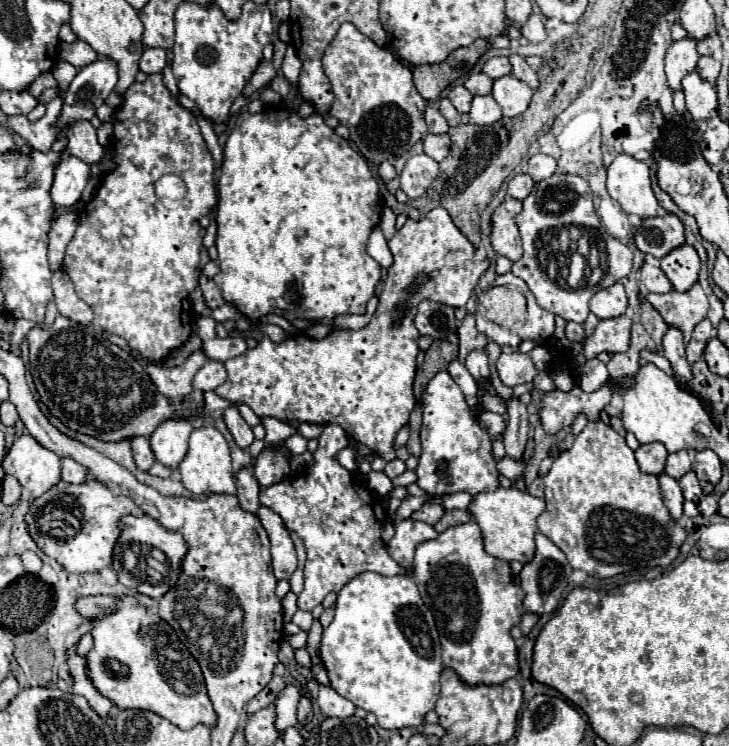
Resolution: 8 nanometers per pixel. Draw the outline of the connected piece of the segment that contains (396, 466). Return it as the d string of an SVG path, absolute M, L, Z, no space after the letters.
M396 458L387 463L387 467L385 467L385 475L387 475L387 477L389 477L390 479L393 479L404 473L406 470L407 469L405 463Z

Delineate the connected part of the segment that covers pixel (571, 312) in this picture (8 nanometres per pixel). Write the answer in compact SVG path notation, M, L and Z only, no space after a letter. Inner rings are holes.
M553 175L533 185L531 193L523 199L523 211L515 217L515 225L523 241L523 257L513 263L511 273L527 283L539 307L563 317L565 321L585 323L589 315L589 299L623 279L631 271L633 253L619 239L611 237L595 213L589 183L577 175ZM577 229L577 251L585 257L585 275L577 289L567 285L567 253L559 245L559 237Z

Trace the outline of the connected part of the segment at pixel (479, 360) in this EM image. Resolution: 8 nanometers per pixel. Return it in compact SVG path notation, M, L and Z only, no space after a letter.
M475 349L473 353L469 353L469 357L465 359L465 367L469 369L469 373L475 379L479 379L479 377L489 379L489 365L487 365L487 353L485 351Z

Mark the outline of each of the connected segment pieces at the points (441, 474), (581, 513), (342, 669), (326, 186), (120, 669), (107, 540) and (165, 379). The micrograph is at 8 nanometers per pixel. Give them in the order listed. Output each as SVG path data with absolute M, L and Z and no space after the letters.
M439 371L427 385L423 397L421 397L421 409L423 409L423 425L421 425L421 447L423 453L419 457L419 465L415 469L417 485L429 493L429 495L451 495L459 491L467 491L471 495L477 495L481 491L493 491L499 487L499 473L495 467L495 457L491 453L491 439L487 431L479 427L479 421L471 413L459 385L451 379L447 371Z
M601 419L589 421L575 437L573 447L553 461L551 471L543 479L543 485L547 509L537 519L539 531L567 555L567 561L573 569L583 569L591 577L605 579L637 567L671 565L687 537L687 531L679 527L663 503L657 475L641 473L625 439Z
M359 573L337 595L333 623L323 631L319 655L327 669L331 687L355 707L377 717L383 729L419 727L427 711L435 709L439 699L439 679L443 671L439 633L431 611L421 601L417 585L407 575L383 577L379 573Z
M243 111L239 119L235 121L233 131L227 137L225 149L223 149L223 165L221 165L221 177L217 181L217 241L215 247L219 251L219 273L213 277L219 285L223 299L237 307L243 315L249 319L261 319L265 315L281 315L287 321L295 321L299 315L305 319L323 319L323 317L337 317L337 315L363 315L367 301L375 295L375 285L381 279L381 267L379 263L367 255L367 241L371 229L379 223L381 215L381 199L379 199L379 185L373 177L367 161L351 149L351 145L335 135L335 131L325 123L325 119L319 113L313 113L309 117L299 117L295 111L263 111L263 113L249 113Z
M89 595L75 601L75 611L93 621L93 649L85 657L85 673L95 689L119 709L153 711L179 729L203 723L215 725L215 711L207 697L201 669L175 631L159 615L149 613L135 597Z
M95 479L79 485L59 481L31 503L31 513L27 513L25 523L39 549L69 573L97 573L113 563L113 545L121 535L119 523L125 515L143 517L145 513L129 497L111 493Z
M203 349L195 351L181 367L157 367L147 365L147 373L151 381L157 385L157 391L167 399L179 399L193 391L193 377L201 365L205 365L209 359L205 357Z

